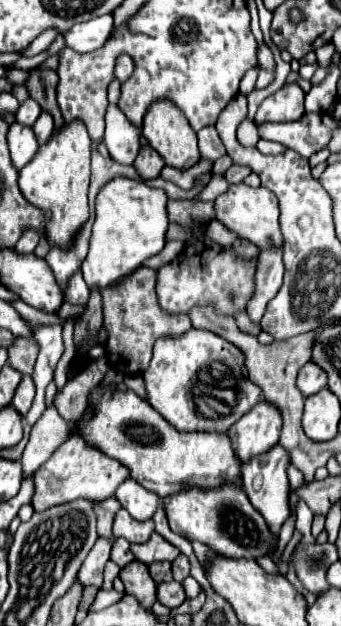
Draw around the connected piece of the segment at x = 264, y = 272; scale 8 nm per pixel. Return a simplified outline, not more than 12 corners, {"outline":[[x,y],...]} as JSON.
{"outline":[[281,250],[261,252],[255,290],[247,302],[259,324],[265,306],[283,282]]}

